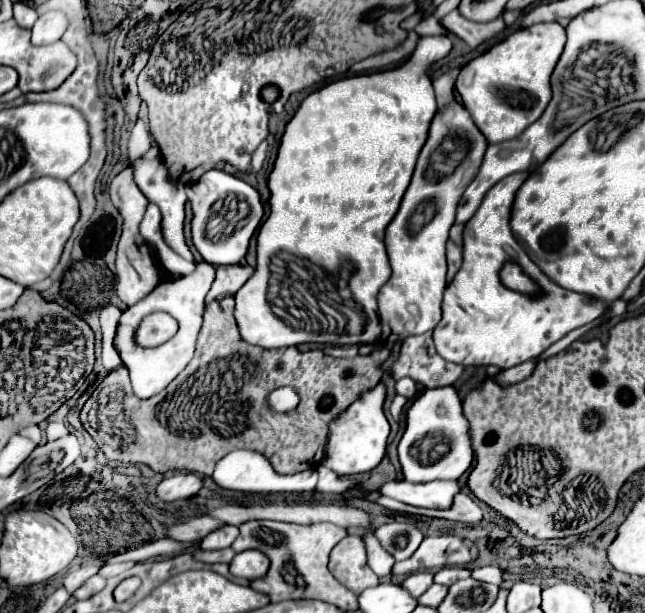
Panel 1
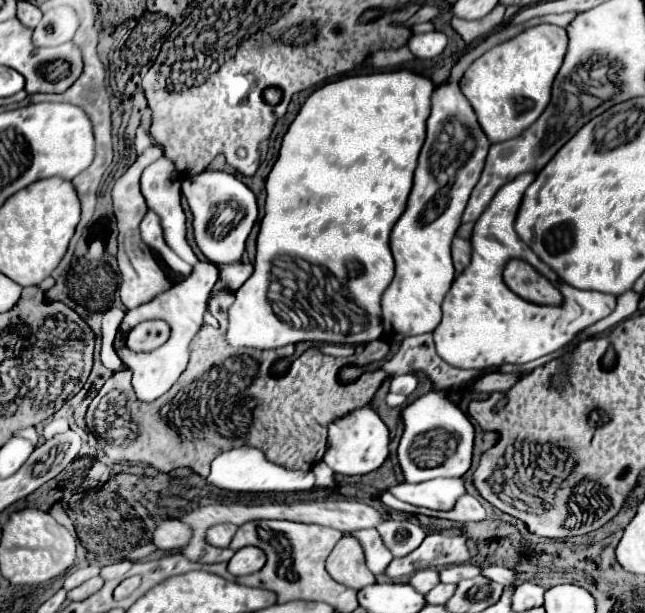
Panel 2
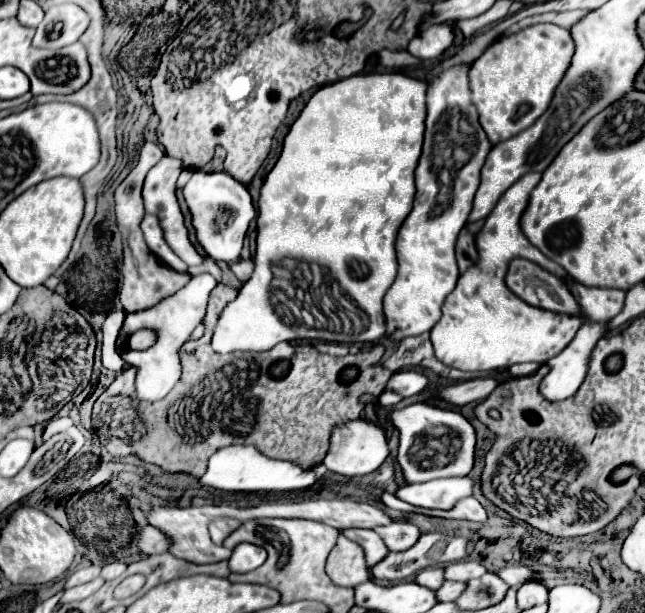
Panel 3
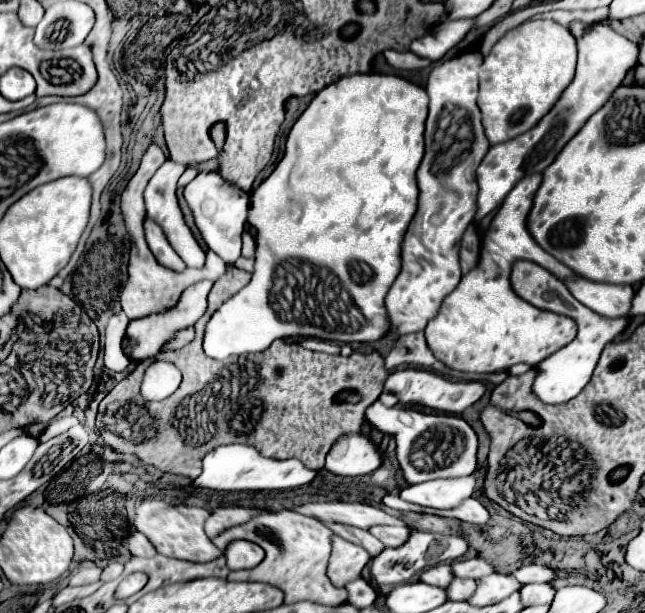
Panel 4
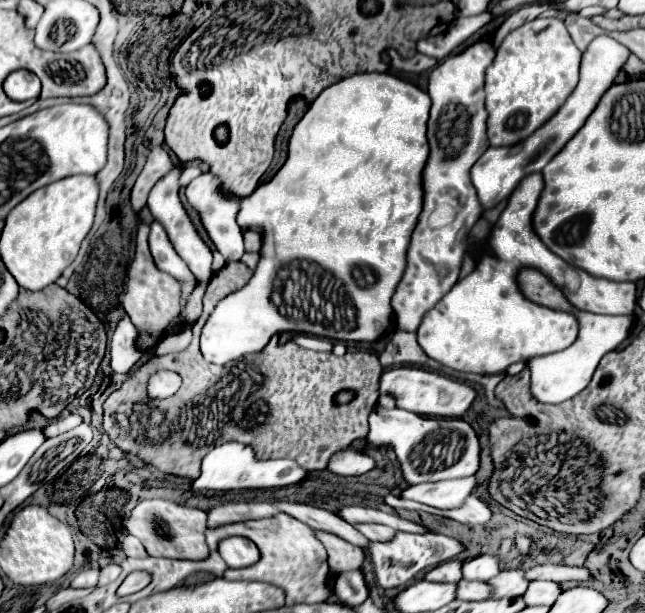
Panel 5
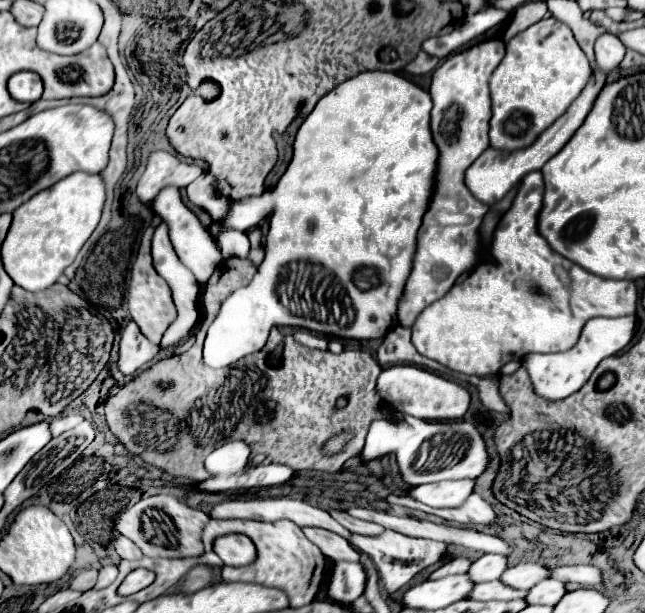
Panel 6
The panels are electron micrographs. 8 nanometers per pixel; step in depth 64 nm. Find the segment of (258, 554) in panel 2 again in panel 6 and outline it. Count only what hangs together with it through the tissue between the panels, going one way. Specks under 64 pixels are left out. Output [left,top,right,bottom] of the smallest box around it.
[214,534,256,566]

